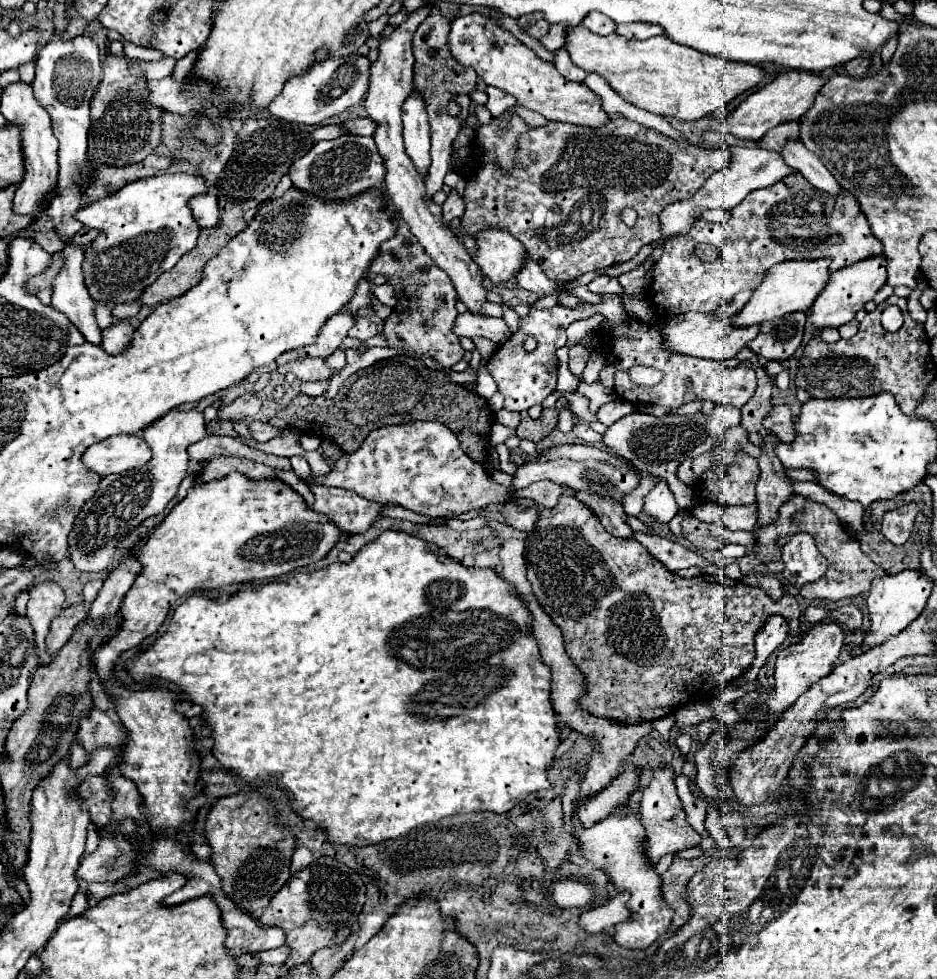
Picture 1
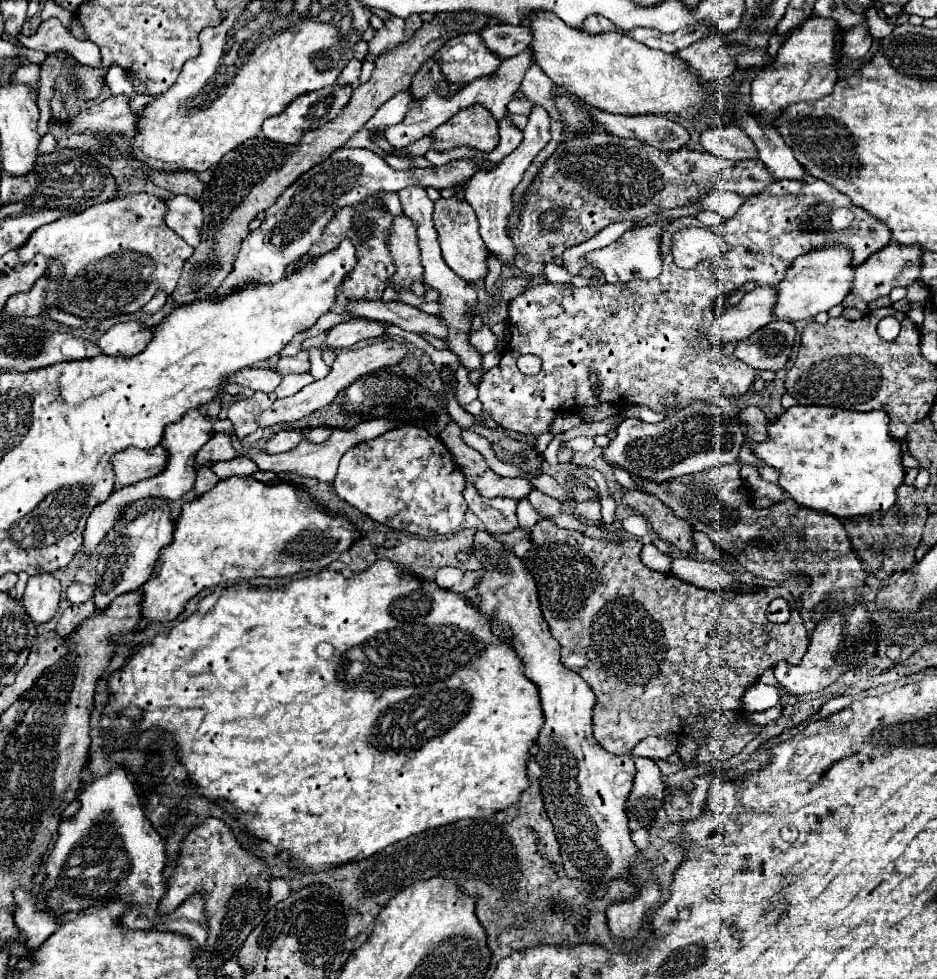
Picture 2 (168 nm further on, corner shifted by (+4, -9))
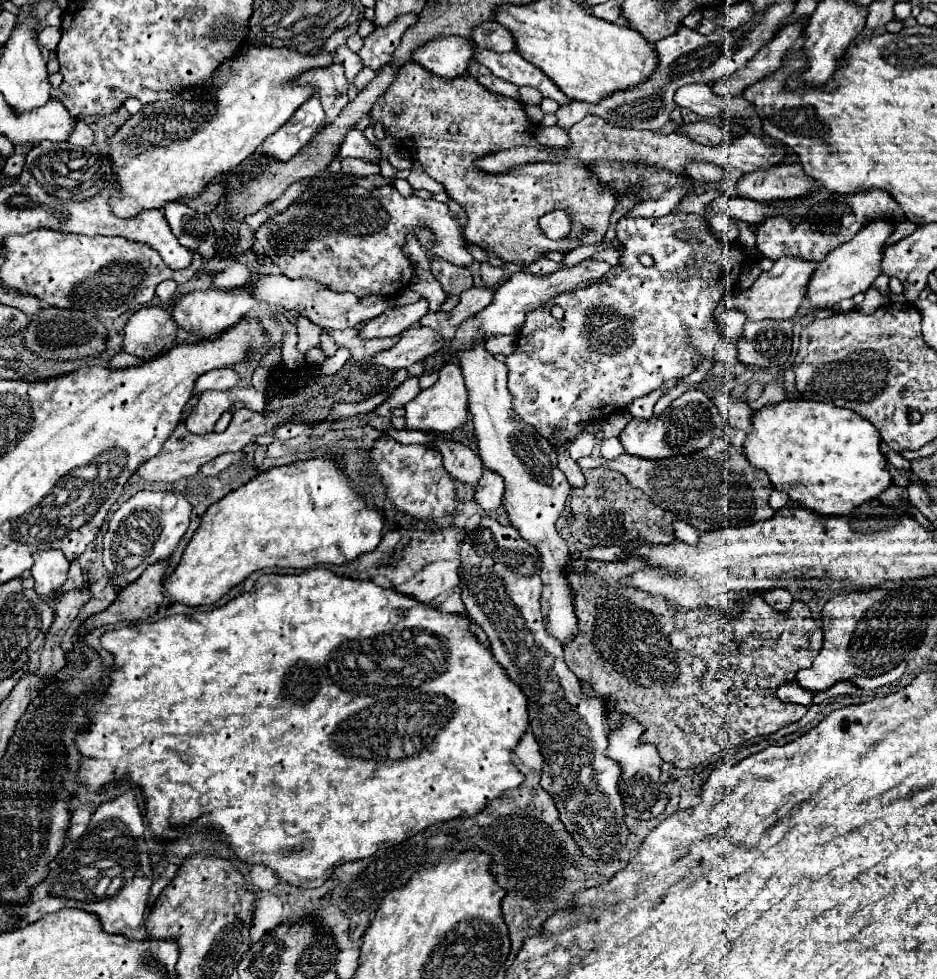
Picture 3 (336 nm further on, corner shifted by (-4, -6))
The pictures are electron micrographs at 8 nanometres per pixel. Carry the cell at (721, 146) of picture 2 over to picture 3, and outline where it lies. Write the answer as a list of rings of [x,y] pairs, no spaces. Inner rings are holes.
[[[706,121],[686,123],[686,125],[682,125],[680,133],[696,143],[708,146],[717,146],[726,139],[726,133],[718,125],[712,125]]]

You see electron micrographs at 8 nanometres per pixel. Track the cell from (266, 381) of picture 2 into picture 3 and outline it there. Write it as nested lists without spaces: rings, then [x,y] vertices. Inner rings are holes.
[[[212,369],[212,371],[208,371],[196,379],[194,395],[200,395],[208,389],[228,391],[228,389],[240,385],[240,381],[242,381],[242,377],[238,373],[234,373],[232,369]]]

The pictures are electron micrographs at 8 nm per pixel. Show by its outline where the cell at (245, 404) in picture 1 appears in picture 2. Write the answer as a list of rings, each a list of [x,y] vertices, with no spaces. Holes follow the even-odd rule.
[[[214,432],[212,438],[200,448],[196,456],[196,466],[204,466],[212,460],[232,460],[236,458],[236,450],[232,448],[232,432]]]

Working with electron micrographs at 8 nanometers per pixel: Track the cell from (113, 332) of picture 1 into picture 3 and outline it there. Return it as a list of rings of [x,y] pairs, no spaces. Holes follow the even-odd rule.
[[[142,307],[126,323],[124,351],[150,361],[176,339],[176,331],[178,327],[166,309]]]

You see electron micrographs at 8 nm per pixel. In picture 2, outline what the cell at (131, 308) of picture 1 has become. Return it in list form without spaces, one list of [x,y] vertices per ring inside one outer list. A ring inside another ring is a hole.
[[[156,292],[156,296],[142,308],[144,312],[148,312],[148,314],[154,314],[154,312],[158,312],[162,306],[164,306],[164,302],[166,302],[166,294],[164,292]]]

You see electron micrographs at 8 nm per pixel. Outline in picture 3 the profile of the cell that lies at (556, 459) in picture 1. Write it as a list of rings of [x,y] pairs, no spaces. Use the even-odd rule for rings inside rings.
[[[484,469],[478,485],[476,485],[476,491],[474,491],[474,497],[480,497],[480,507],[484,511],[494,511],[496,507],[500,507],[500,501],[502,501],[502,495],[504,495],[504,479],[496,473],[492,473],[490,469]]]

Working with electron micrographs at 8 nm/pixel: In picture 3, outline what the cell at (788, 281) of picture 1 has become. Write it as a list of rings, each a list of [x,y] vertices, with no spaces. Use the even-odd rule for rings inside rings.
[[[876,219],[876,221],[868,223],[860,233],[856,233],[852,241],[832,249],[824,257],[824,261],[818,263],[818,269],[812,275],[812,281],[808,285],[806,299],[812,305],[826,307],[826,305],[836,305],[844,299],[852,299],[856,293],[866,293],[882,271],[880,261],[884,257],[884,245],[886,245],[888,237],[892,235],[892,231],[894,231],[892,221]]]

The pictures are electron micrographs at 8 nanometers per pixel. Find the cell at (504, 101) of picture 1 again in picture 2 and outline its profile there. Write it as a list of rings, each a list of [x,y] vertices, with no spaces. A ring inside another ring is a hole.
[[[512,98],[510,104],[508,104],[508,112],[516,112],[516,114],[526,114],[532,110],[534,102],[526,100],[526,98]]]

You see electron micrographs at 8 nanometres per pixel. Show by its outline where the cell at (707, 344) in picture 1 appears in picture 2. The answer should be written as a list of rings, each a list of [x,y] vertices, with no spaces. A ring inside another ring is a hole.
[[[754,288],[752,292],[744,294],[744,298],[736,304],[730,306],[722,316],[718,316],[712,326],[710,326],[710,340],[712,342],[738,342],[738,340],[748,340],[756,330],[760,330],[764,324],[772,322],[772,302],[776,302],[776,288]]]

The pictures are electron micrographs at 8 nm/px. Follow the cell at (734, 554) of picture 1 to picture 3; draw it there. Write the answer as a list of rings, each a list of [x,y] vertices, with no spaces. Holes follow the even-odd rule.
[[[674,521],[672,523],[672,527],[674,527],[674,537],[676,539],[680,539],[680,541],[684,541],[684,543],[694,543],[694,541],[698,541],[698,531],[696,529],[692,529],[692,525],[688,525],[688,523],[684,523],[684,521]]]

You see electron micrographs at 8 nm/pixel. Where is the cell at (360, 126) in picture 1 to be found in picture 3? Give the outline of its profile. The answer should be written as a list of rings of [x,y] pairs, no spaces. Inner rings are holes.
[[[413,159],[411,174],[407,181],[415,190],[425,189],[432,194],[445,192],[443,185],[428,177],[416,159]]]

